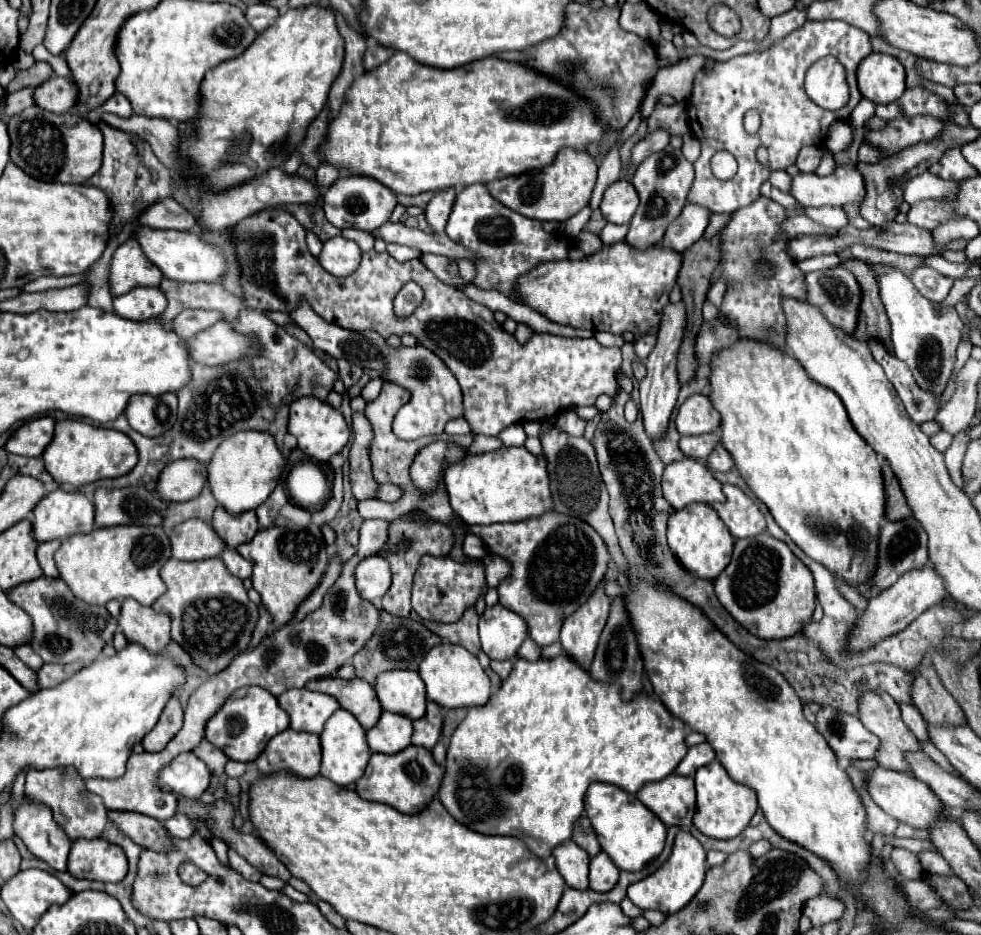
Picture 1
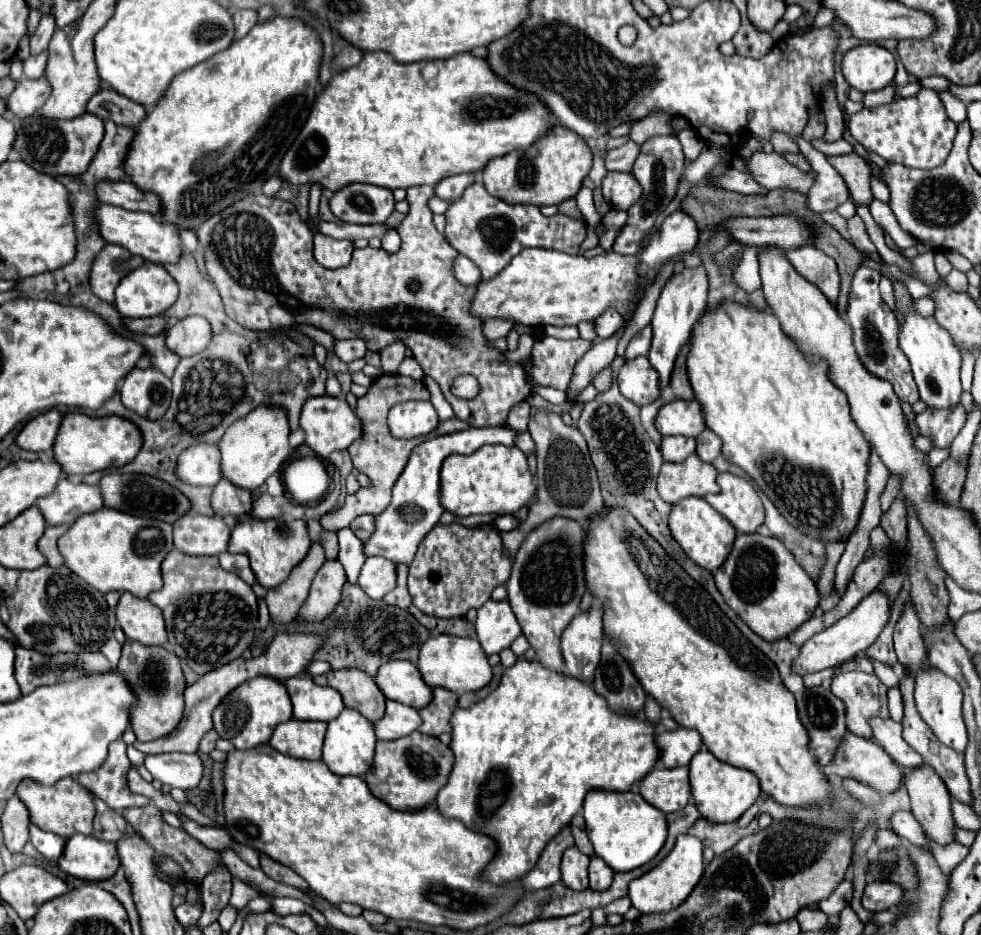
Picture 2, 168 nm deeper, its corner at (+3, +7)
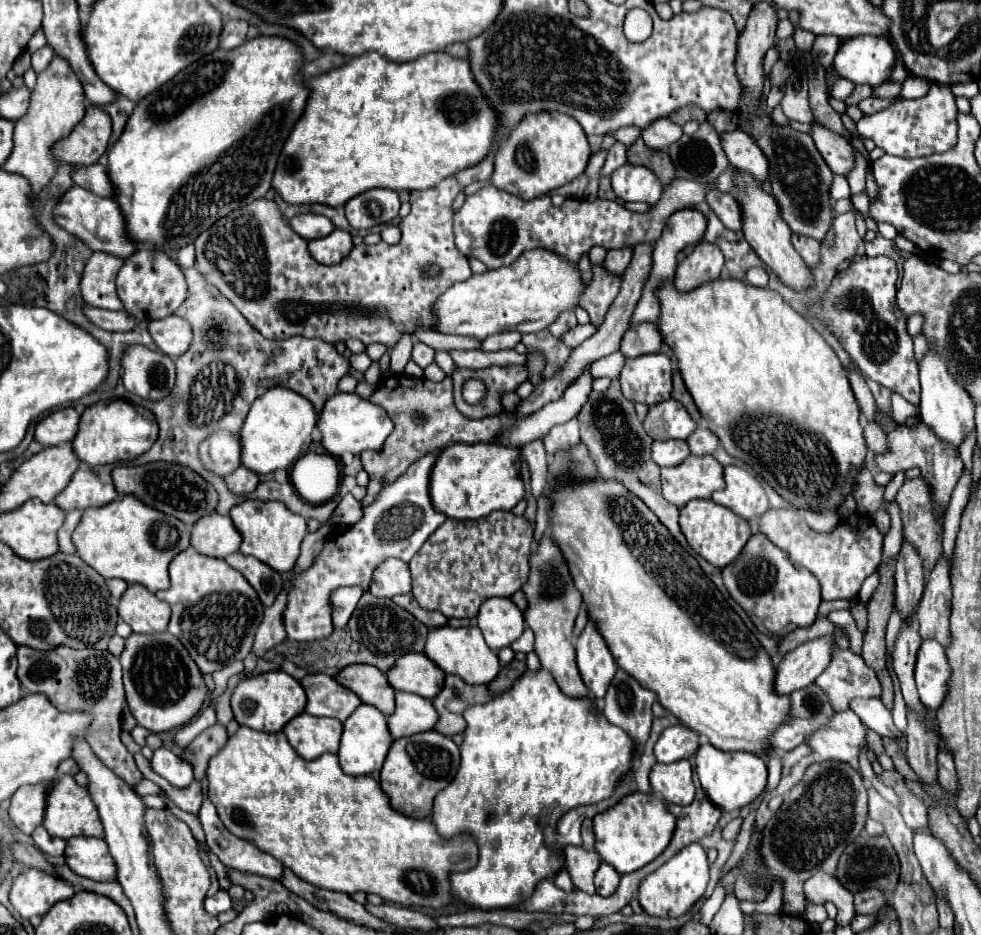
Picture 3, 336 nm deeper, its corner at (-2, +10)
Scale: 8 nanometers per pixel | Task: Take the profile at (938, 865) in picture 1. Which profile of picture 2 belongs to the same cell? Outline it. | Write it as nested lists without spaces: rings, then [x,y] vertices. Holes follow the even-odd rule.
[[[898,810],[892,814],[892,828],[894,832],[898,832],[900,836],[912,840],[912,844],[916,844],[918,848],[924,848],[926,842],[922,842],[920,838],[924,838],[924,830],[920,826],[920,822],[910,814],[910,812],[904,812],[904,810]]]

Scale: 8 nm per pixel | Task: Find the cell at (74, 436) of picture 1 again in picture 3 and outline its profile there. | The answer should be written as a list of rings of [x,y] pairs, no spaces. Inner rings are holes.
[[[99,401],[85,409],[79,421],[79,431],[73,437],[73,453],[85,463],[87,467],[119,463],[119,461],[133,461],[141,453],[149,451],[157,439],[157,423],[155,417],[129,401]]]

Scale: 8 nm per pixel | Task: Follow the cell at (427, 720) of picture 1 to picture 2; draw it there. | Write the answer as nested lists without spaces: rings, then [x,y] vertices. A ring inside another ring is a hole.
[[[434,688],[434,700],[420,710],[422,726],[418,732],[428,736],[440,736],[444,732],[452,732],[450,716],[458,706],[458,696],[454,692],[448,692],[446,688]]]

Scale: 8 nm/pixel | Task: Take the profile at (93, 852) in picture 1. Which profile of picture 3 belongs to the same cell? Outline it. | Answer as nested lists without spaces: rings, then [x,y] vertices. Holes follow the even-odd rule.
[[[73,837],[67,841],[65,861],[69,869],[81,877],[93,881],[113,881],[115,861],[109,857],[109,847],[105,839],[95,837]]]

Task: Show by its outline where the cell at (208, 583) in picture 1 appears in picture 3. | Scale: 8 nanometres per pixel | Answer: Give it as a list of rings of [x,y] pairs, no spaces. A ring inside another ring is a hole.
[[[193,547],[181,551],[171,561],[169,575],[171,587],[155,595],[171,605],[167,631],[185,645],[199,671],[203,675],[213,673],[235,659],[245,659],[263,617],[263,603],[247,579],[229,567],[225,559],[201,555]]]

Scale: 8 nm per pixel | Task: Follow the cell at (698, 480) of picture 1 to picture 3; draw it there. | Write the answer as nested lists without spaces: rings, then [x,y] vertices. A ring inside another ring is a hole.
[[[689,455],[675,467],[661,469],[663,497],[677,507],[691,499],[711,499],[711,493],[725,487],[723,467],[713,455]]]

